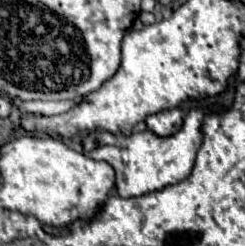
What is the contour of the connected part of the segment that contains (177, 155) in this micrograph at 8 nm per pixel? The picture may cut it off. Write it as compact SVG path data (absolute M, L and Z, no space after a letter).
M192 109L184 117L182 129L168 139L160 139L158 135L152 135L152 131L148 129L144 133L132 133L132 135L114 135L102 129L90 131L82 139L82 151L86 157L96 161L106 161L110 167L114 167L116 195L126 199L126 197L140 197L152 191L160 191L168 185L184 181L190 175L202 139L200 123L206 113L208 113L206 109Z

